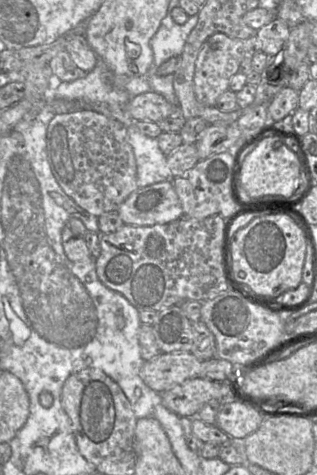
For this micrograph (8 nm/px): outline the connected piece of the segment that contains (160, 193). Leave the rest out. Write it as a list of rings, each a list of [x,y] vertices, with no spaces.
[[[170,179],[138,187],[119,206],[117,213],[125,224],[153,226],[180,219],[183,208]]]

